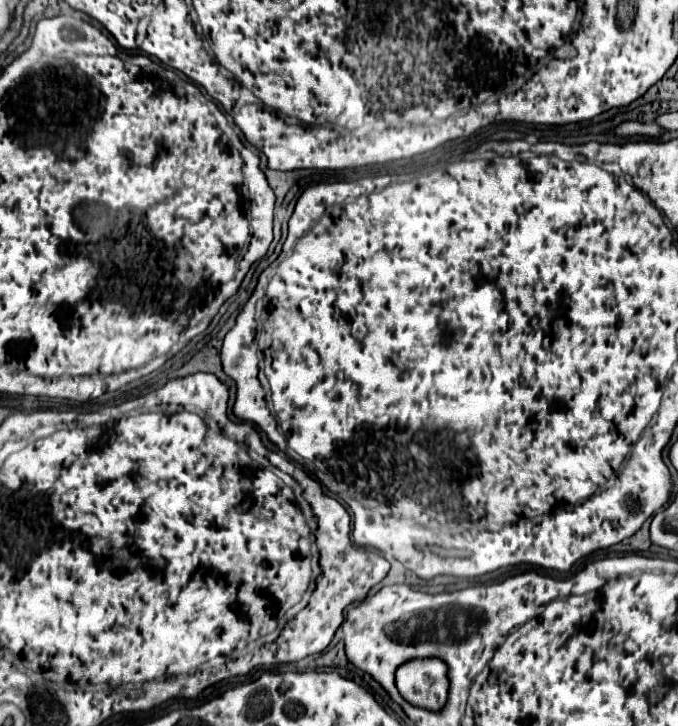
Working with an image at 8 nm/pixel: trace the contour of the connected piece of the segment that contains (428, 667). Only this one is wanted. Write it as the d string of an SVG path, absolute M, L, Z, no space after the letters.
M413 658L395 670L399 694L413 706L441 710L449 694L447 664L439 658Z

